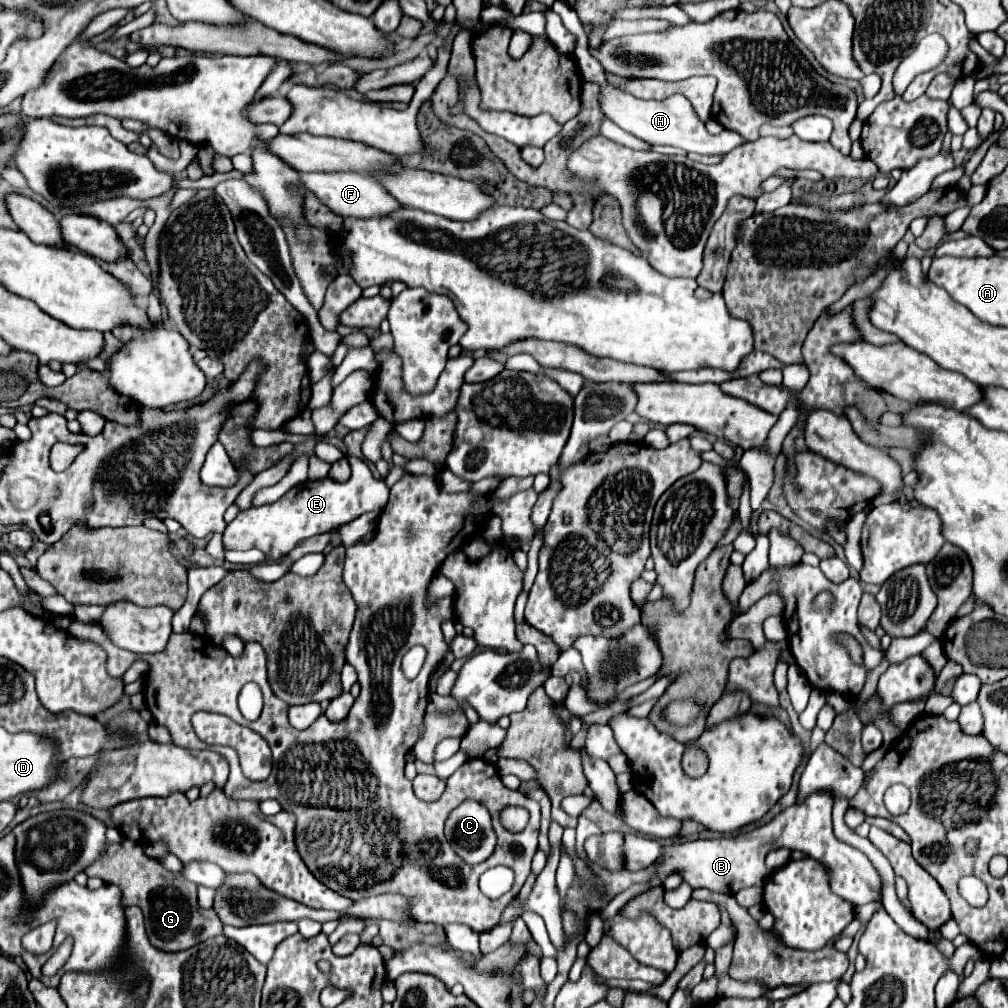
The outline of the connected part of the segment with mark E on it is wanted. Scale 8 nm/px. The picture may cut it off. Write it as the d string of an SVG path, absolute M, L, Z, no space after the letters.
M352 457L350 461L352 475L344 483L336 483L330 477L320 481L306 481L290 489L284 497L280 497L272 505L262 505L256 509L240 511L238 517L228 523L224 531L224 549L260 549L266 553L268 561L278 561L292 551L298 541L308 539L312 535L328 533L340 525L350 523L362 513L382 511L388 501L388 487L382 479L374 479L368 465L362 459Z

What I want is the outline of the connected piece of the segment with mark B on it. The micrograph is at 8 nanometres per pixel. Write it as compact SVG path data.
M814 791L814 795L808 795L804 801L794 803L786 807L782 813L778 813L770 823L740 833L736 837L722 837L722 839L696 839L680 845L662 847L662 855L656 865L656 873L648 879L648 889L662 887L664 879L672 873L678 873L682 881L686 881L692 889L706 887L710 891L734 895L740 889L762 885L768 877L764 859L766 853L778 847L788 847L792 851L804 851L806 855L818 859L820 863L826 863L826 869L830 871L830 889L850 901L852 905L864 905L874 901L882 901L882 877L872 865L872 861L858 851L856 847L844 845L838 841L832 833L832 801L834 795L830 791Z

